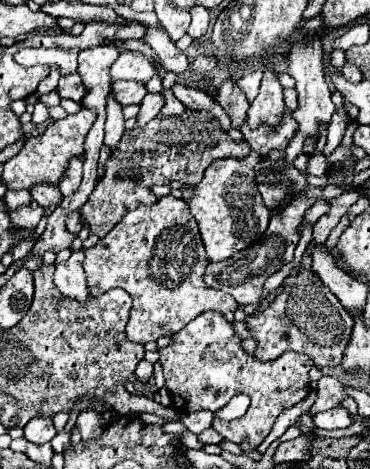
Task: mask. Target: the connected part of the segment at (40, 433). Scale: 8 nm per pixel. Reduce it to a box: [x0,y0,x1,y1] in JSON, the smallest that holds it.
[24,417,56,445]

